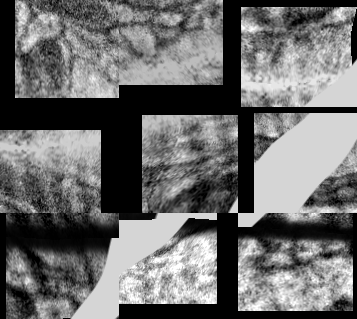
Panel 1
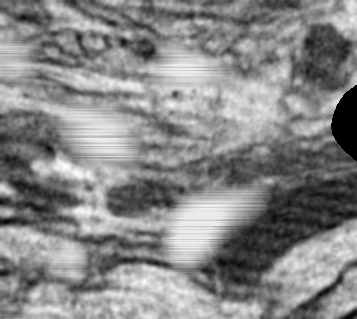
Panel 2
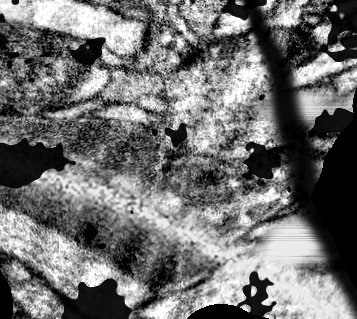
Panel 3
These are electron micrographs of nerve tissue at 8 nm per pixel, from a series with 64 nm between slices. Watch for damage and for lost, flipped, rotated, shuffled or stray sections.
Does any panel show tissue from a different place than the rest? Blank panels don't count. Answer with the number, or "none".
none

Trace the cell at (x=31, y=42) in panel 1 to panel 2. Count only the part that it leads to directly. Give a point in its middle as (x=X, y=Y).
(x=322, y=4)

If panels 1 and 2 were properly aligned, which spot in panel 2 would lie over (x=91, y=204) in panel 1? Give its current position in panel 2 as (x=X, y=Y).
(x=228, y=166)

